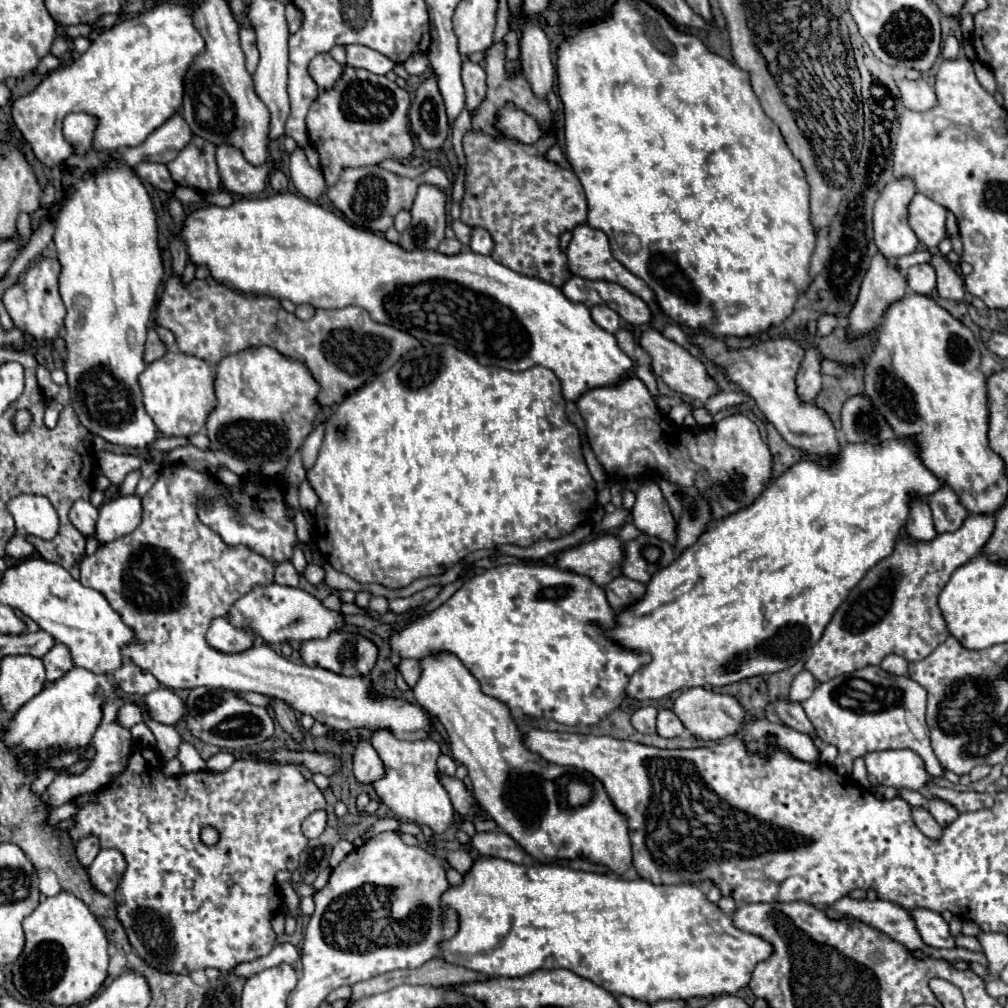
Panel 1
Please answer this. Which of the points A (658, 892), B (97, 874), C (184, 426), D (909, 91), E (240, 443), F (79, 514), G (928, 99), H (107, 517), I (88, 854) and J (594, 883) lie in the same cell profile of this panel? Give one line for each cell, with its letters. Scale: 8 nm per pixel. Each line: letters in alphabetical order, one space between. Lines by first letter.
A J
B
C
D G
E
F
H
I

